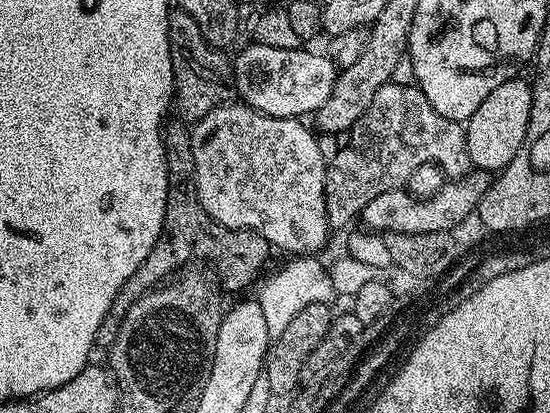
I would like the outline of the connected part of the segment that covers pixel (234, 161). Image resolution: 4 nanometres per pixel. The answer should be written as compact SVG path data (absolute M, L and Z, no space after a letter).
M226 102L217 108L213 108L202 118L192 125L193 153L195 154L195 170L193 178L197 182L197 201L203 206L203 210L217 224L224 228L232 228L243 232L254 232L257 236L267 241L274 249L286 248L289 254L317 254L320 248L329 240L331 229L329 226L329 215L325 205L325 165L327 163L326 153L321 153L321 144L313 137L314 129L308 128L308 123L297 118L275 118L263 114L259 110L249 107L244 102Z

